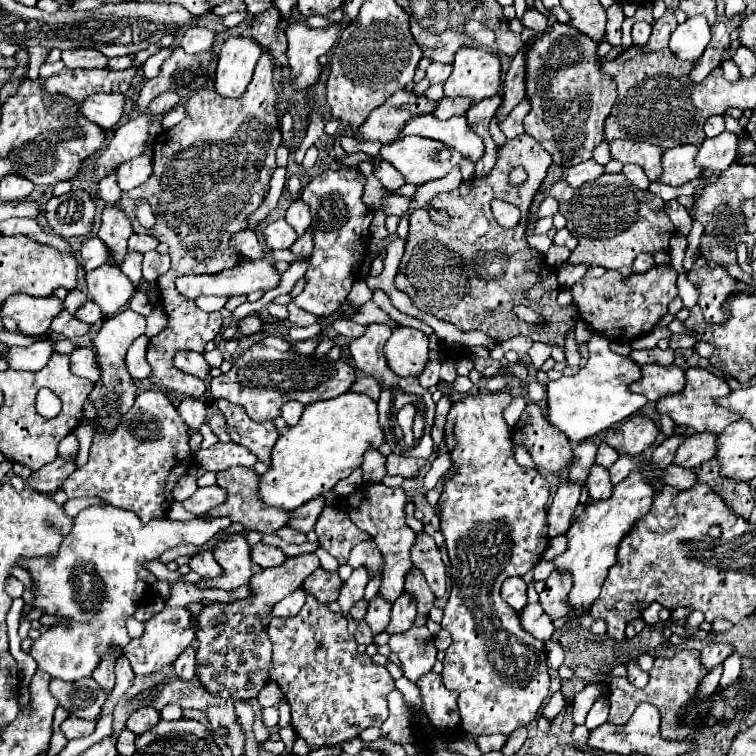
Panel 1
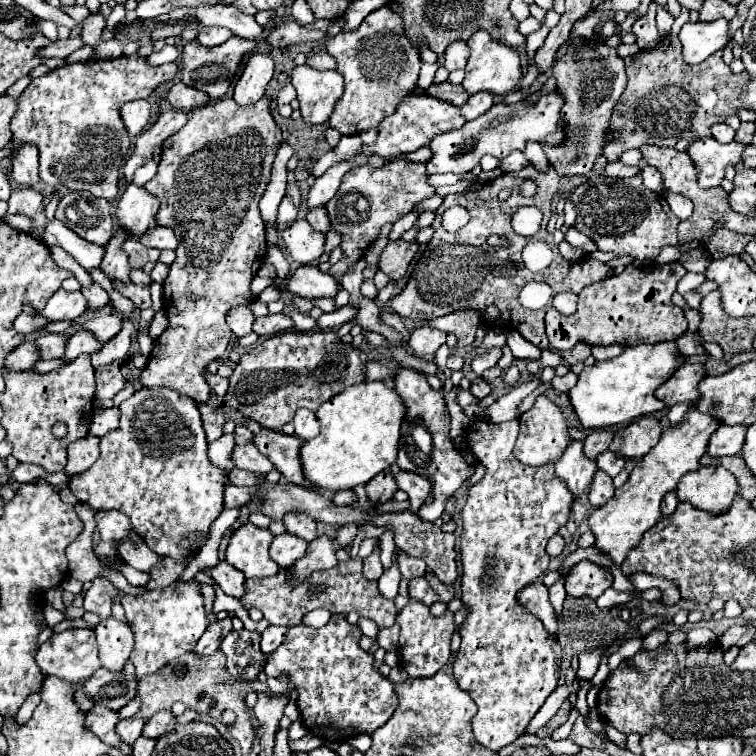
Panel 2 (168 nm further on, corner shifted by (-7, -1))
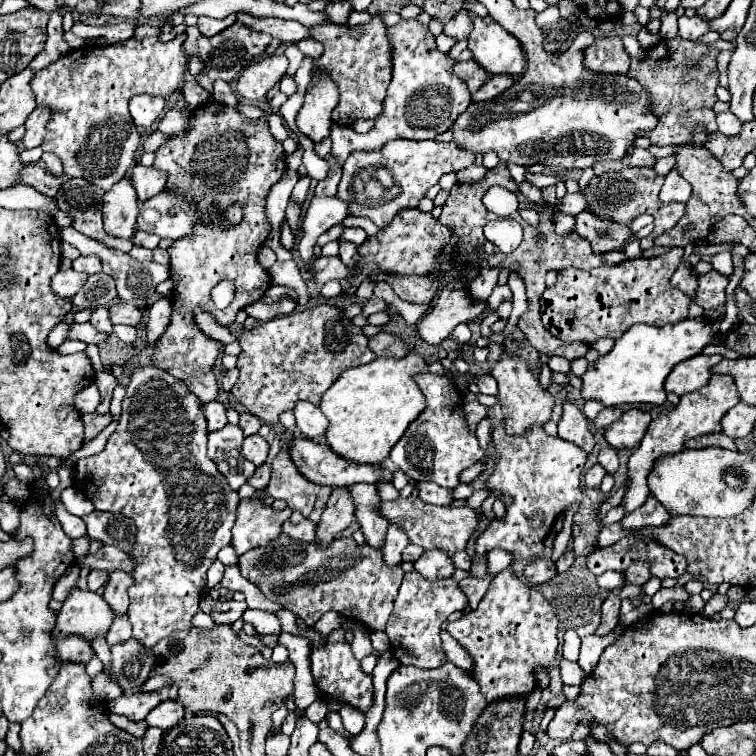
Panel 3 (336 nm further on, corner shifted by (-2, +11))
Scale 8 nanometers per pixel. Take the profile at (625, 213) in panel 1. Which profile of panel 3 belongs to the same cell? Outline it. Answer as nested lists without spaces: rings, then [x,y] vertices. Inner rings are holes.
[[[623,168],[621,172],[609,172],[603,176],[595,176],[591,180],[591,184],[585,190],[585,200],[587,200],[587,210],[595,212],[597,216],[615,220],[619,224],[631,224],[633,218],[637,218],[639,214],[651,214],[655,218],[655,230],[651,236],[641,238],[641,248],[651,248],[655,236],[663,234],[665,230],[673,228],[677,224],[677,220],[683,216],[685,212],[685,204],[681,202],[671,202],[671,204],[663,204],[659,200],[659,190],[663,186],[663,176],[659,176],[653,168]]]

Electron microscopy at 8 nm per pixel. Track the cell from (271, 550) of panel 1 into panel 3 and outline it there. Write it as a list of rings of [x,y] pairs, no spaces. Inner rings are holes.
[[[293,512],[293,516],[283,524],[283,532],[289,534],[291,538],[303,540],[303,542],[315,542],[315,528],[317,524],[311,522],[309,518],[301,516],[299,512]]]

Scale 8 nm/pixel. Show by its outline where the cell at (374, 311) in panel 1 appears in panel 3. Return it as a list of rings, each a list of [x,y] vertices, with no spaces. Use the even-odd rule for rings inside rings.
[[[483,268],[477,278],[471,282],[471,296],[475,300],[487,300],[491,290],[497,286],[497,276],[499,276],[499,268]]]

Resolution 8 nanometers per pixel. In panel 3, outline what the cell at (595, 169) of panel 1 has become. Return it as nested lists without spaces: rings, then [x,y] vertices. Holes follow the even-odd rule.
[[[635,148],[629,156],[629,166],[649,166],[651,168],[655,164],[655,160],[657,158],[651,152],[647,152],[643,148]]]

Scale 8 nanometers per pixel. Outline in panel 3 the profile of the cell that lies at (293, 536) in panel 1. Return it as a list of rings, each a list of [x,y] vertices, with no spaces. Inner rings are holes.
[[[287,444],[281,446],[271,468],[273,468],[271,470],[271,482],[267,486],[269,496],[287,500],[289,508],[301,512],[303,516],[309,516],[313,512],[317,490],[315,490],[313,482],[309,482],[307,478],[303,478],[299,474],[297,466],[293,464],[293,460],[289,456]]]

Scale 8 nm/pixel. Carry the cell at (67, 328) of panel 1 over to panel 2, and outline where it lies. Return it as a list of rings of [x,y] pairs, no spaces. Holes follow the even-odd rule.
[[[100,312],[94,318],[88,318],[86,322],[80,324],[80,330],[90,332],[96,340],[100,342],[108,342],[110,338],[114,338],[122,328],[122,318],[120,316],[112,316],[108,312]]]

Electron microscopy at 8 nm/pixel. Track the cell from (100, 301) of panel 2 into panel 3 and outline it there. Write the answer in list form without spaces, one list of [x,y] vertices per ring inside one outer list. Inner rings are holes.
[[[79,256],[73,262],[73,268],[77,272],[85,272],[85,274],[97,274],[101,272],[101,264],[99,264],[99,256]]]

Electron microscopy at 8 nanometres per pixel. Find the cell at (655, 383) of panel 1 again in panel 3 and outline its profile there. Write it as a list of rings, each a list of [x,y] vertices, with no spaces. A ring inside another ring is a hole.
[[[693,356],[691,360],[685,360],[683,364],[677,364],[667,376],[665,390],[675,392],[677,396],[685,396],[689,392],[695,392],[703,388],[711,378],[711,368],[723,360],[721,356]]]

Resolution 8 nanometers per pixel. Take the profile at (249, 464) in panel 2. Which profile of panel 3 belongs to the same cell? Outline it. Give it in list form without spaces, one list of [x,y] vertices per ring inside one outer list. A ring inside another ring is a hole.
[[[253,434],[253,436],[247,436],[247,438],[245,438],[243,456],[245,456],[247,460],[251,460],[255,466],[265,464],[267,452],[269,452],[269,444],[267,444],[267,440],[261,438],[259,434]]]

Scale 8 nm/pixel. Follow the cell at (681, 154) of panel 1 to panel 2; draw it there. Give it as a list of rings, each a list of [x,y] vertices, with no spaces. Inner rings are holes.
[[[712,136],[692,142],[686,152],[692,158],[692,162],[696,164],[700,188],[720,186],[720,180],[724,178],[724,166],[738,164],[744,148],[746,146],[738,144],[738,142],[720,144]]]

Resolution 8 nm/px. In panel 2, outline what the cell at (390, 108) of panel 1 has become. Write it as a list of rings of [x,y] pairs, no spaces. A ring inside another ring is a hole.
[[[450,82],[432,84],[428,90],[424,90],[424,94],[432,96],[432,98],[438,98],[438,100],[444,100],[444,102],[448,102],[452,106],[462,106],[468,100],[466,90],[456,86],[456,84],[450,84]]]

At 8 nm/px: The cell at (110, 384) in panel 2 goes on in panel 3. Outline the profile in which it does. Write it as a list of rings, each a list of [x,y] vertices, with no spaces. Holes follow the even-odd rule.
[[[99,372],[97,378],[95,378],[95,384],[97,384],[99,394],[101,394],[101,404],[97,406],[96,412],[105,414],[105,412],[109,412],[111,392],[113,392],[113,388],[117,386],[117,380],[115,380],[115,376],[111,376],[109,372]]]

